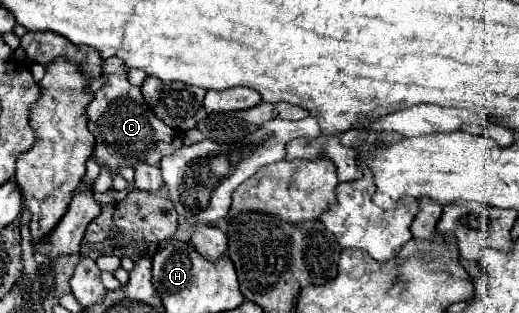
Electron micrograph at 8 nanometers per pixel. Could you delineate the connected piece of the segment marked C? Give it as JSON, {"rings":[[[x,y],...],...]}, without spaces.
{"rings":[[[118,57],[102,61],[102,75],[108,79],[108,83],[94,95],[88,105],[88,129],[94,139],[98,139],[92,159],[98,167],[108,167],[112,175],[118,173],[116,169],[134,167],[136,163],[158,167],[166,155],[172,155],[174,149],[184,145],[178,135],[154,115],[150,105],[144,101],[140,87],[134,87],[126,79],[126,67]]]}

